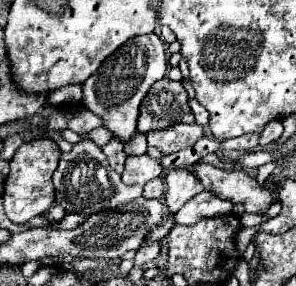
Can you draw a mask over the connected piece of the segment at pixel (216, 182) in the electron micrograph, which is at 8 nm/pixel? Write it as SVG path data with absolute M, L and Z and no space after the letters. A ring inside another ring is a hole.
M199 165L195 171L203 187L221 199L235 205L243 205L244 212L258 214L273 203L273 195L267 187L261 187L255 177L241 169L227 171L213 165Z

